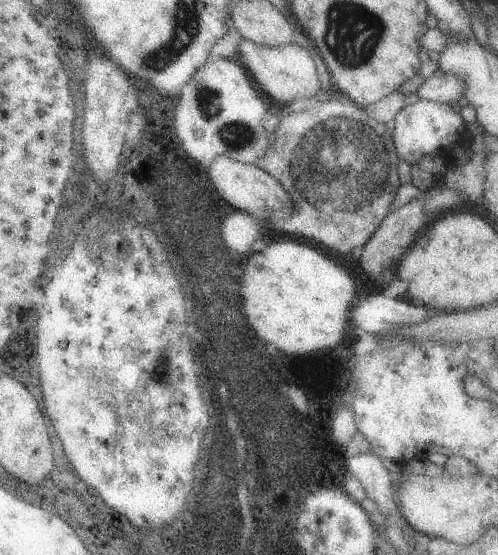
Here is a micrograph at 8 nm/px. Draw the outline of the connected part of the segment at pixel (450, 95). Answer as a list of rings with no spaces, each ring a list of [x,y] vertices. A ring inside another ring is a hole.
[[[450,73],[434,74],[432,77],[425,79],[416,92],[420,100],[455,106],[458,99],[464,96],[464,79],[460,79],[456,75],[450,75]]]

